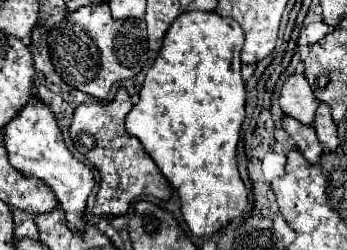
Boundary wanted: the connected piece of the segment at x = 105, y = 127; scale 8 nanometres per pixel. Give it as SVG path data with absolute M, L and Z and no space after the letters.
M118 88L112 102L86 102L74 110L70 134L78 152L86 150L86 158L100 172L100 190L96 196L96 214L124 216L128 204L146 192L146 182L152 172L158 172L156 164L144 152L142 144L124 130L124 118L130 112L132 102L126 88Z

